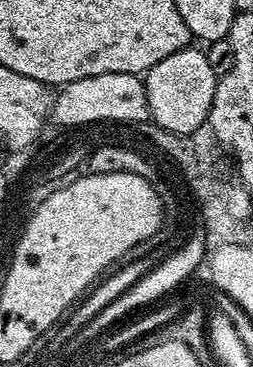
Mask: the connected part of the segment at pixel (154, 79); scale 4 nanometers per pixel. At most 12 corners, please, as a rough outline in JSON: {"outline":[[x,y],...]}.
{"outline":[[200,48],[143,77],[158,130],[193,135],[217,79]]}

